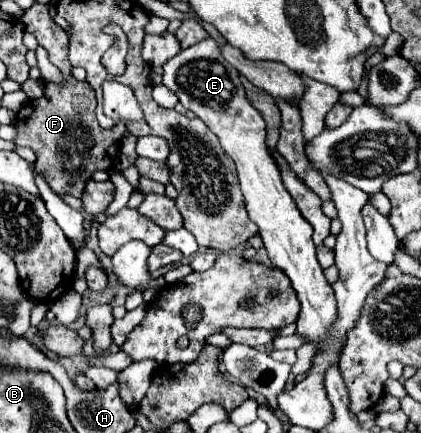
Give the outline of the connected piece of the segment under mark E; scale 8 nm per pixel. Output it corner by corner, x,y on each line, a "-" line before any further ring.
206,38
186,50
180,50
180,54
174,56
170,64
166,64
164,86
168,86
180,98
180,104
186,110
194,112
194,116
208,124
208,128
218,136
224,152
234,160
248,216
258,226
258,234
264,242
270,262
286,272
292,288
298,294
302,308
296,320
296,332
304,334
320,348
328,326
336,318
334,290
326,282
324,270
316,260
316,246
312,242
310,222
298,212
294,198
286,194
280,170
270,156
270,150
266,146
266,122
246,100
244,86
236,68
222,58
216,40

